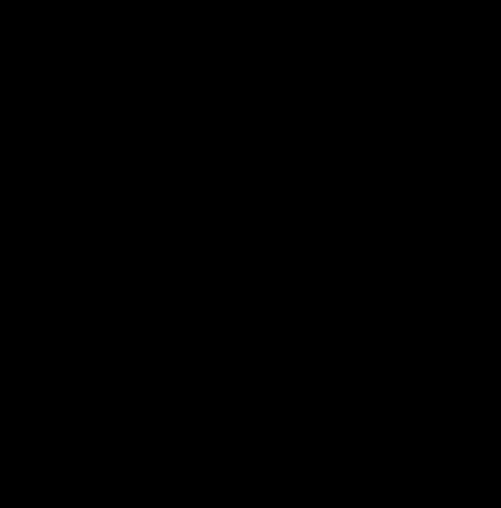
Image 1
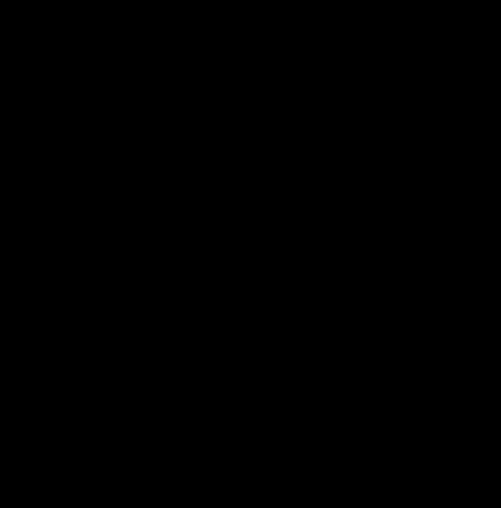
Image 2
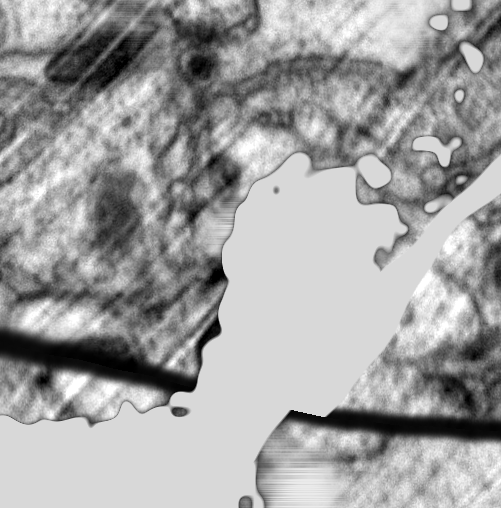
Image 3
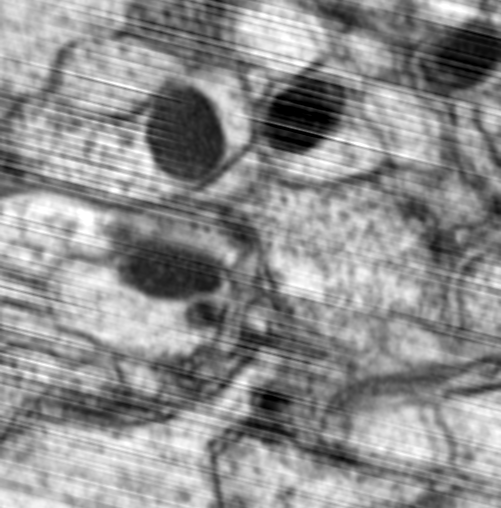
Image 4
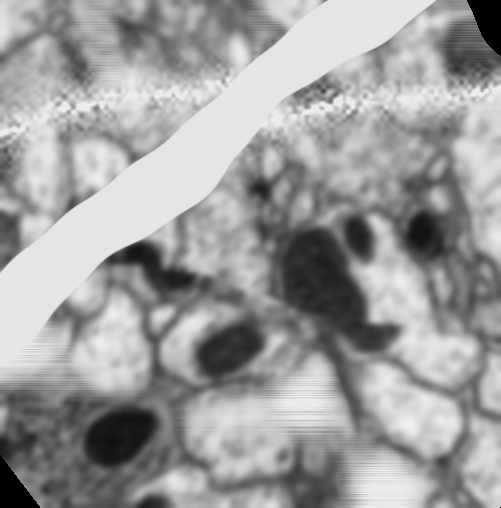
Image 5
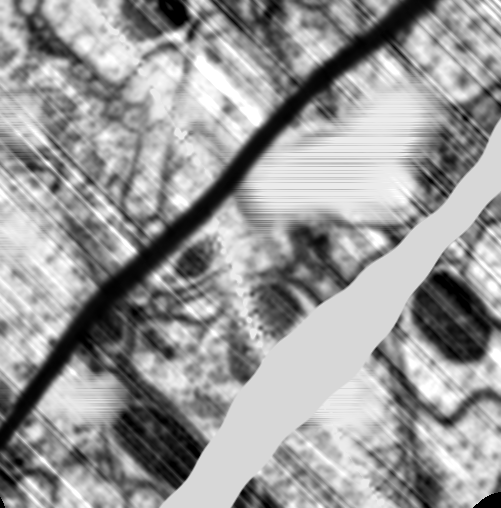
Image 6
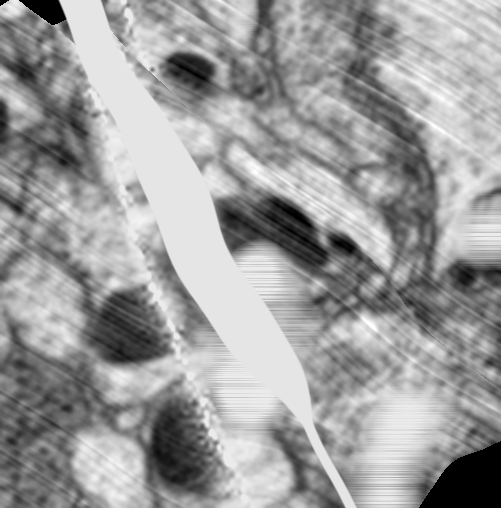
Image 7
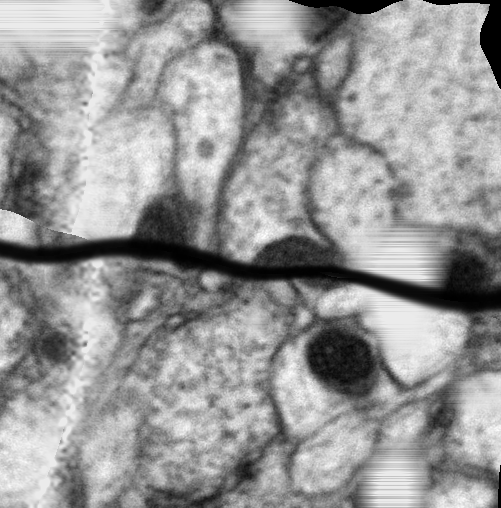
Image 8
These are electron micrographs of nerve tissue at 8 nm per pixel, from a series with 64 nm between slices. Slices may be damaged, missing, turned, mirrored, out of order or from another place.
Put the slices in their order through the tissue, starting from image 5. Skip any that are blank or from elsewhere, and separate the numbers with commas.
5, 8, 4, 7, 3, 6

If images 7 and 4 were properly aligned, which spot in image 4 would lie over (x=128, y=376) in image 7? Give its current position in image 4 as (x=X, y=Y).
(x=223, y=102)

